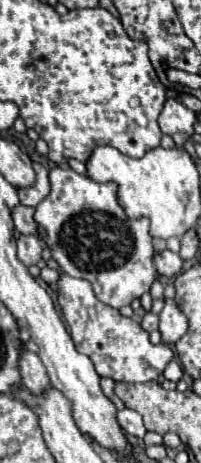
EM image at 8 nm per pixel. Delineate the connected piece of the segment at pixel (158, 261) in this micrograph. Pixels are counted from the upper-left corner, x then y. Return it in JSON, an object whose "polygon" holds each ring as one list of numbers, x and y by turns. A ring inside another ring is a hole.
{"polygon":[[164,249,164,251,154,255,154,267,156,267,160,277,170,279,170,277,176,277,182,271,182,259,176,253]]}

